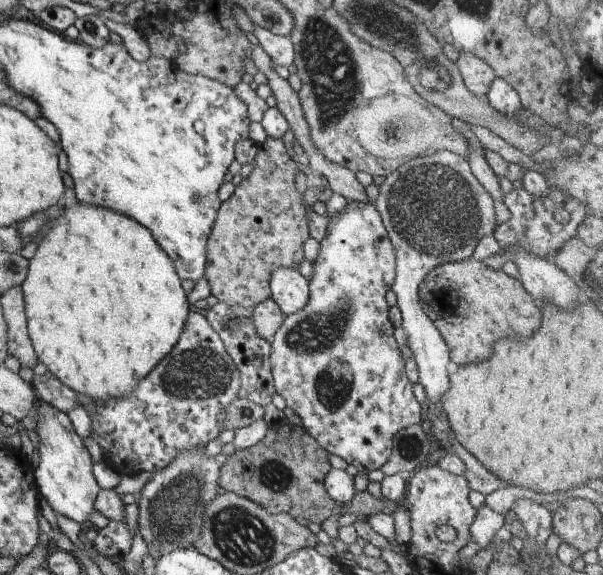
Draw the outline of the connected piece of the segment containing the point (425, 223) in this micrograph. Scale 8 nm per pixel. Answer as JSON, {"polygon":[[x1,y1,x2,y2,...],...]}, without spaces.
{"polygon":[[439,151,430,157,409,160,391,172,380,186,375,202,396,250,396,275,391,289,402,312,402,327,407,331,407,345,417,365,418,382,426,392,428,410,425,414,431,421,431,435,449,453,453,453,447,435,450,422,446,412,436,406,450,389,447,371,450,352,440,330,421,304,419,287,435,267,473,257,480,237,497,230,494,201,471,172,467,158,451,151]]}

